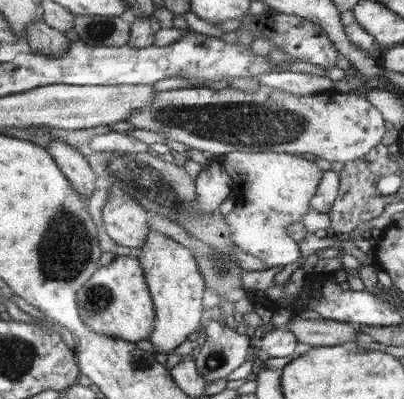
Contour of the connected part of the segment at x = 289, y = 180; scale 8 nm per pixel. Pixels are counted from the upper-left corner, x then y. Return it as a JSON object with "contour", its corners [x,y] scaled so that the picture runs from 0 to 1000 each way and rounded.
{"contour":[[[564,381],[550,391],[554,421],[579,446],[579,491],[589,496],[584,521],[559,539],[559,556],[574,576],[574,602],[589,612],[589,619],[604,632],[639,642],[658,657],[658,672],[718,662],[752,662],[748,649],[748,627],[740,607],[718,586],[718,559],[748,556],[752,539],[772,524],[772,496],[790,474],[790,459],[802,444],[802,429],[792,416],[782,416],[777,404],[743,396],[740,388],[725,388],[693,381]]]}

